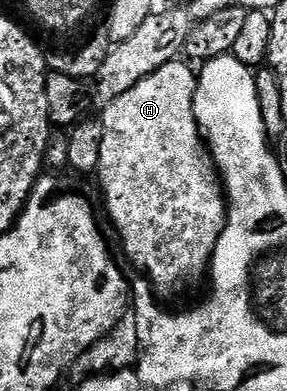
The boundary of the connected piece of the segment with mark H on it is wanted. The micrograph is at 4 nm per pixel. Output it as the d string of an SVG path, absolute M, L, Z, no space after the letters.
M172 61L161 65L161 69L154 71L149 77L145 77L129 93L121 93L117 101L106 104L102 108L103 116L103 136L101 137L101 161L97 178L103 182L101 199L105 204L105 214L121 244L122 254L131 261L132 267L138 269L145 276L148 283L160 296L179 295L186 287L195 287L199 282L204 282L208 274L211 257L215 254L215 246L221 237L223 228L227 225L227 205L225 202L225 192L219 178L219 172L215 169L215 161L211 157L210 151L203 137L203 132L199 129L199 123L195 119L195 85L197 82L196 72L191 72L192 64L187 61Z

